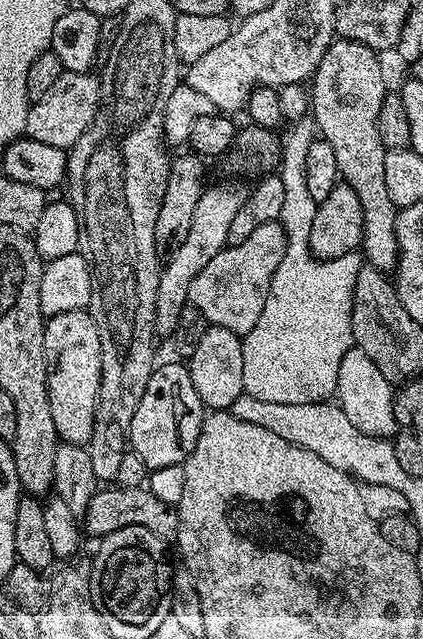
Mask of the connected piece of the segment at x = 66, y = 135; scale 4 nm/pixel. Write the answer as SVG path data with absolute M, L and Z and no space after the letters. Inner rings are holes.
M64 70L61 76L57 76L57 84L53 84L41 100L28 105L26 137L70 151L71 146L77 144L77 140L81 140L83 133L91 127L99 111L100 79L93 75L91 72Z

